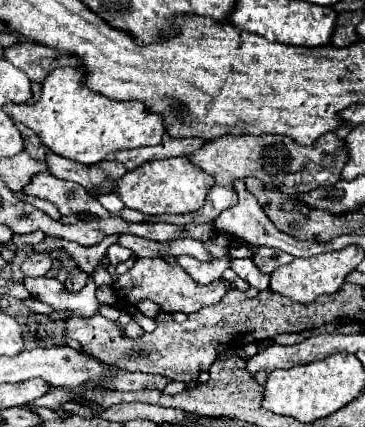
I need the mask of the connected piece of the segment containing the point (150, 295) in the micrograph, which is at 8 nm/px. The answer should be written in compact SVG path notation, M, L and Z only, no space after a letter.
M139 258L127 274L113 278L111 288L123 302L127 302L131 306L137 306L143 300L151 300L151 302L159 304L165 312L171 312L171 314L199 312L201 308L217 304L229 290L223 280L215 280L207 286L201 286L201 284L193 282L193 278L181 266L169 266L163 258Z

